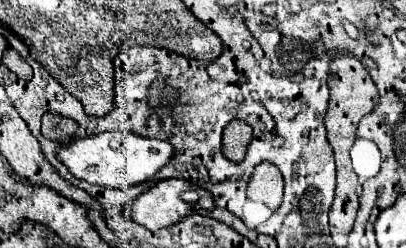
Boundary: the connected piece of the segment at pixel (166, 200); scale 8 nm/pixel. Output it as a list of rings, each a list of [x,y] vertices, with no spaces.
[[[170,178],[170,180],[160,180],[156,186],[140,194],[128,208],[126,214],[146,226],[148,230],[156,232],[162,228],[170,228],[178,224],[178,220],[194,214],[194,208],[186,204],[180,194],[186,190],[196,190],[198,186],[182,180],[182,178]]]

